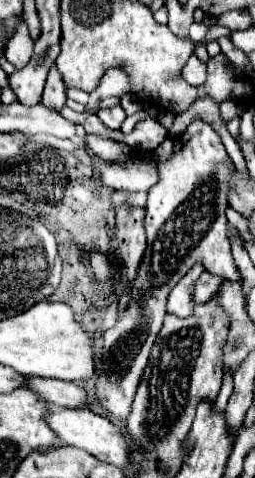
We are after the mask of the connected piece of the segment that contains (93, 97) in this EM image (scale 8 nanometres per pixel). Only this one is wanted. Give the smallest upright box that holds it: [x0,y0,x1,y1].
[85,67,131,113]

